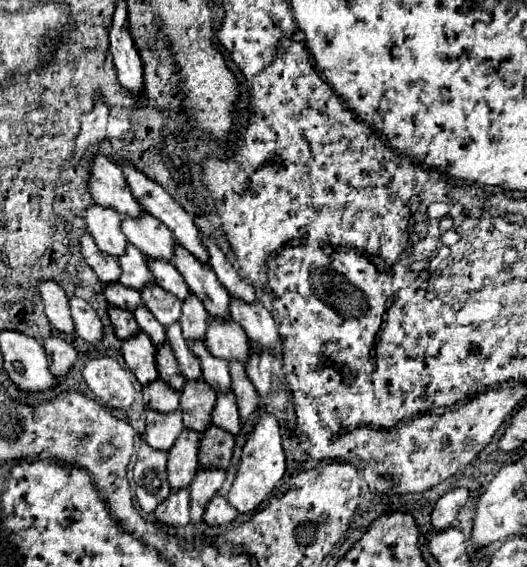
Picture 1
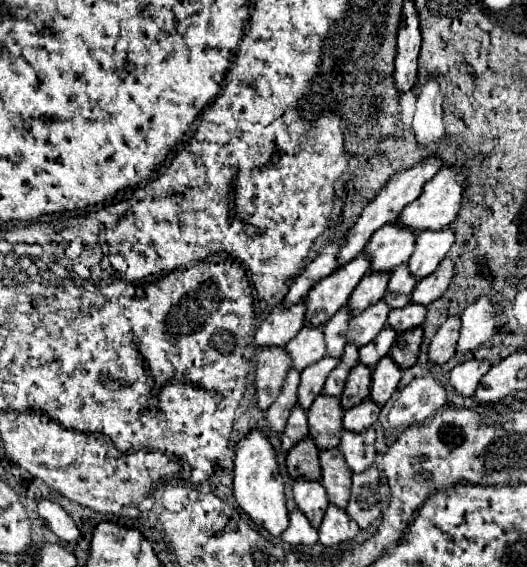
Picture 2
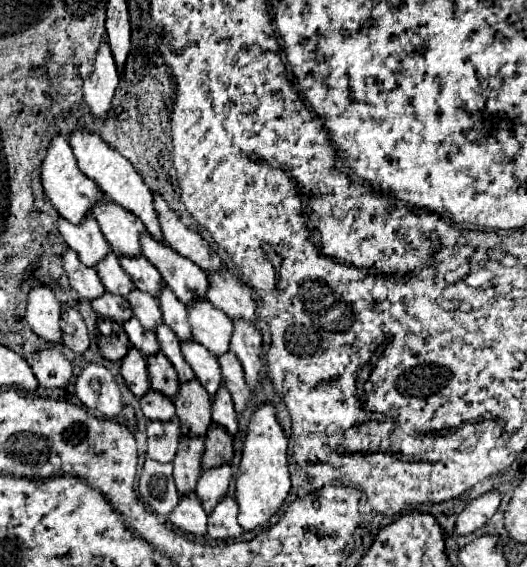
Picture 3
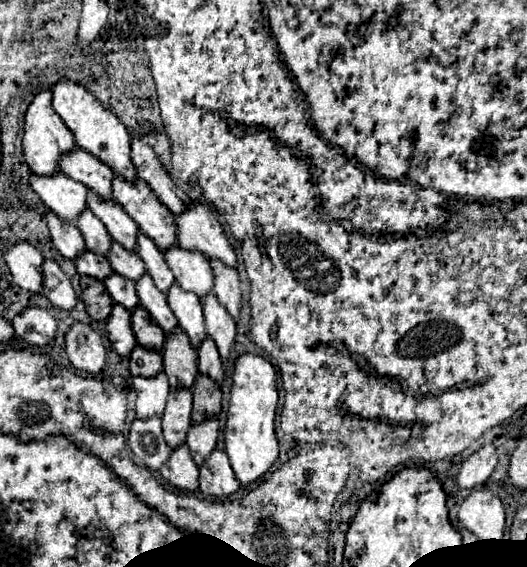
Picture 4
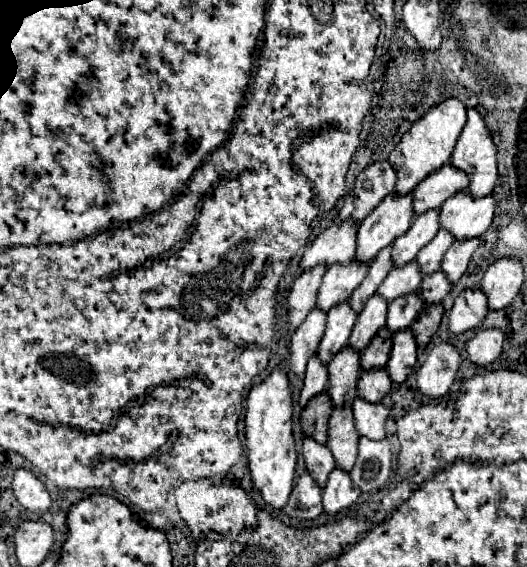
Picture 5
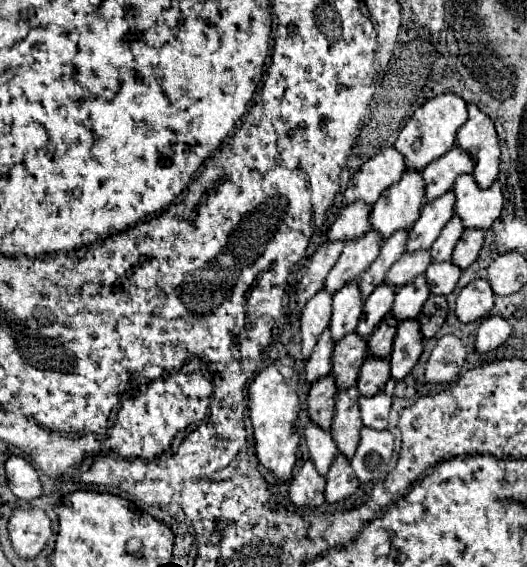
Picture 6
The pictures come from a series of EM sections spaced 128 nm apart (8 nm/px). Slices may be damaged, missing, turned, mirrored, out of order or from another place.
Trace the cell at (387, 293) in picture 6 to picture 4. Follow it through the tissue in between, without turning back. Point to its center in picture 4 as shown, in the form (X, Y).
(149, 298)

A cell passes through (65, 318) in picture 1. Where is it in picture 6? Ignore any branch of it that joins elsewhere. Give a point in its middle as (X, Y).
(509, 272)

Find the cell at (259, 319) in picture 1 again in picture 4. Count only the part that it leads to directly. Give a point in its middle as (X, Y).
(200, 231)

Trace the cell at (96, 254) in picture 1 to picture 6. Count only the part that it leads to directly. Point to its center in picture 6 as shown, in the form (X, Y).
(465, 254)

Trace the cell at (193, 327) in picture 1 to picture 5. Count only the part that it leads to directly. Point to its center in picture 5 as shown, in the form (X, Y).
(381, 266)

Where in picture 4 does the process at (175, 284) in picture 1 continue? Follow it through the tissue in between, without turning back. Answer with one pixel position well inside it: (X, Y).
(119, 226)

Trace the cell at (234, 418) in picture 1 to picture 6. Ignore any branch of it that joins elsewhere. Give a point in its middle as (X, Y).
(319, 366)

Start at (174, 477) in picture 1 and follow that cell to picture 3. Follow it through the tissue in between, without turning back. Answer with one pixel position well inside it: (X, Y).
(186, 465)

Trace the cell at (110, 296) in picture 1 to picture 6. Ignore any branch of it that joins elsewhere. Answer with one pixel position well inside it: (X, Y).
(442, 278)

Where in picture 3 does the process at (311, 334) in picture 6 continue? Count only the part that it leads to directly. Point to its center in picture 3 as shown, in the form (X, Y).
(232, 375)

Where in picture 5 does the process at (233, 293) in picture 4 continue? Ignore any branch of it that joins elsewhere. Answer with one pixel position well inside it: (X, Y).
(303, 297)

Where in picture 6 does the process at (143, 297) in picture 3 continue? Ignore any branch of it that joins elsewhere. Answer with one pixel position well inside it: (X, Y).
(410, 267)

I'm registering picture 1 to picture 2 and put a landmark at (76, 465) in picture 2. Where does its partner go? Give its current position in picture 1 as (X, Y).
(439, 443)

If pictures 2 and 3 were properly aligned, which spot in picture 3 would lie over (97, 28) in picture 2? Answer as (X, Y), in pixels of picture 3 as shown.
(429, 28)

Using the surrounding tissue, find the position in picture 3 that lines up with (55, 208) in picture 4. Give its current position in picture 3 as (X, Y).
(65, 241)

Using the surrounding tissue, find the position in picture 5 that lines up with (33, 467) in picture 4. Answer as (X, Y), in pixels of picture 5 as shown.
(486, 499)

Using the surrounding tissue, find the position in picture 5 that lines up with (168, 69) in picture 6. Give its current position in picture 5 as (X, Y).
(168, 69)

